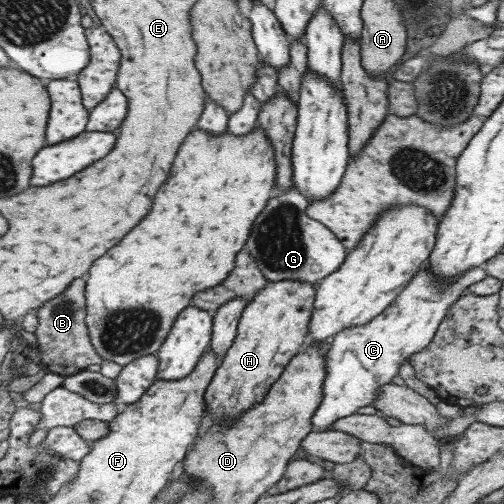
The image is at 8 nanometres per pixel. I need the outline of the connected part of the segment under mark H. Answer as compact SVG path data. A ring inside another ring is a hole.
M299 280L266 281L265 286L257 290L253 300L245 304L239 317L236 336L229 345L225 357L214 370L204 393L205 415L211 418L212 424L217 424L221 428L231 426L245 410L249 410L253 404L261 403L265 399L267 390L277 380L281 370L285 369L289 360L305 345L307 326L313 310L315 286Z

